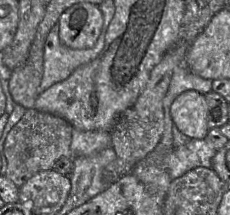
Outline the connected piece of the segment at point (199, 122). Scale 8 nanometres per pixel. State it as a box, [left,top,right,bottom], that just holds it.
[170,90,207,139]

